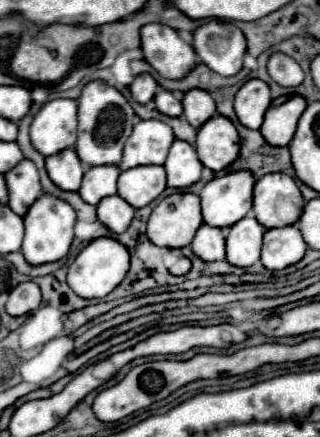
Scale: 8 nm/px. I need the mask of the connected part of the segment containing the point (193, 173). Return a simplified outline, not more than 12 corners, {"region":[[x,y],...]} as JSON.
{"region":[[174,140],[164,168],[168,186],[188,188],[204,166],[194,146]]}

